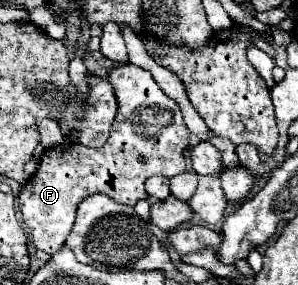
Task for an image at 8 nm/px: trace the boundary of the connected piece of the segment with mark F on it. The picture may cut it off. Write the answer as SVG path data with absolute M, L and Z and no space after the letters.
M125 63L111 69L107 81L117 97L117 115L107 143L101 149L63 143L45 151L37 173L19 193L23 221L31 229L35 247L51 255L65 243L75 221L77 205L87 195L105 193L133 207L139 199L147 199L143 185L149 177L173 177L186 169L183 154L189 147L189 129L181 117L179 105L159 89L151 73Z

